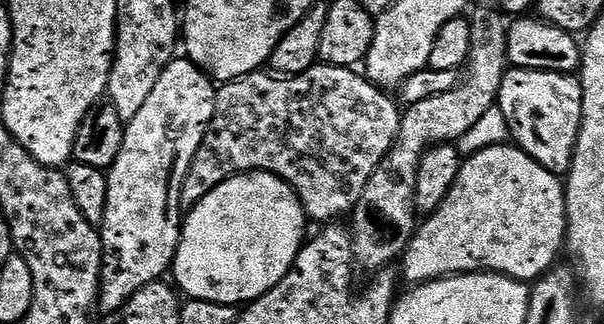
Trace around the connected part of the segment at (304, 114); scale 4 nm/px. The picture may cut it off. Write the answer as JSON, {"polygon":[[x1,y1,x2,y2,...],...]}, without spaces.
{"polygon":[[317,62,313,67,305,70,299,76,284,76,280,78,270,71,260,70,250,72,249,75,243,76,239,80,226,81,216,91,213,118,209,122,205,138,201,142,201,146,189,166,189,170,185,174,185,182,181,186,180,213,186,214,191,212,212,190,217,186,221,186,221,182,225,182,229,177,238,176,244,172,268,172,285,181,295,191,297,198,303,204,303,208,307,212,308,221,327,220,323,222,335,222,338,221,335,220,338,216,344,215,343,217,346,217,348,214,354,212,361,194,365,194,365,186,369,186,369,178,373,178,373,170,377,170,377,166,381,166,385,154,389,154,389,150,397,138,397,134,399,133,399,117,401,115,400,105,394,99,391,101,387,97,390,95,384,89,371,83,366,75,359,73,358,76,357,73,358,71,355,68,338,68,332,64]]}

